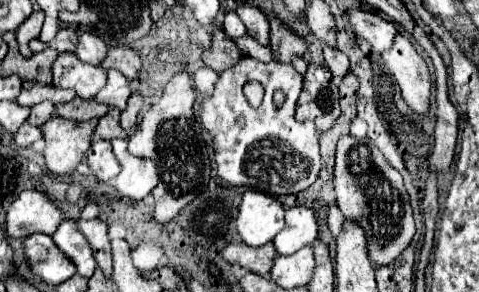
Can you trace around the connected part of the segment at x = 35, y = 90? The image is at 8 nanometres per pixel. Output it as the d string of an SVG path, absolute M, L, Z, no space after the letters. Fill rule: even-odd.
M25 80L23 82L23 90L17 98L17 102L21 106L35 106L43 100L51 100L55 104L59 102L71 102L75 98L73 90L57 90L55 86L47 86L47 84L41 84L41 82L33 82L33 80Z

